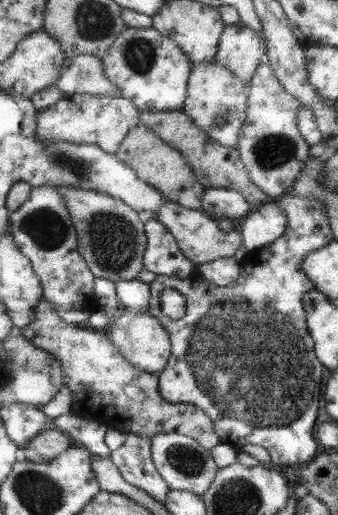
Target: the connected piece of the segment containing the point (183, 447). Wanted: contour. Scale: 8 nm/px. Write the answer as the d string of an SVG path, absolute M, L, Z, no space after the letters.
M177 432L158 433L150 438L150 454L155 469L170 490L189 491L197 494L197 497L202 497L209 489L209 484L218 470L210 449L201 447L191 437Z

